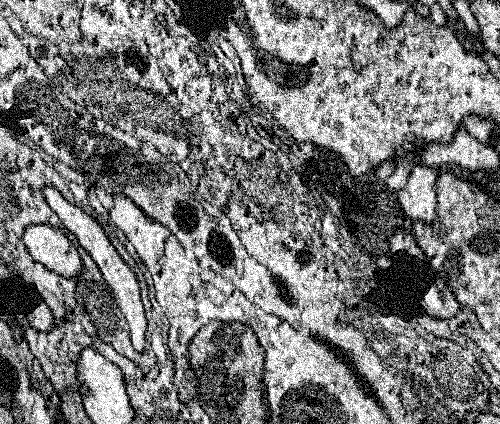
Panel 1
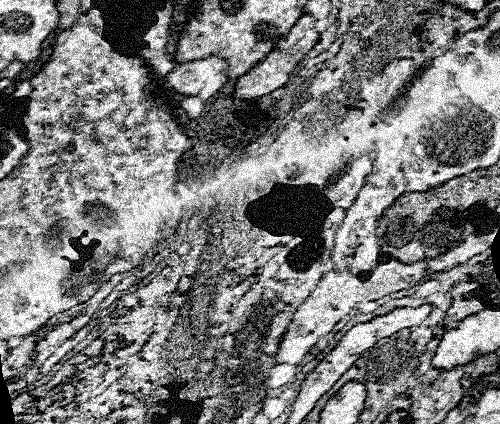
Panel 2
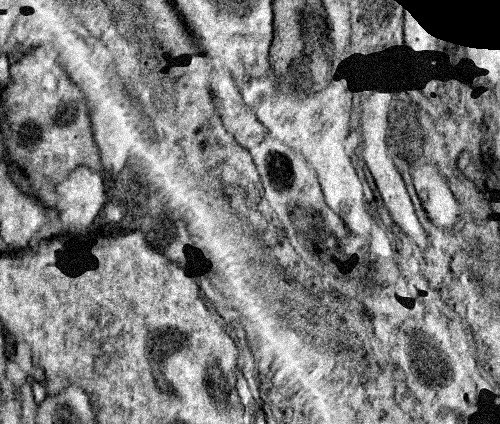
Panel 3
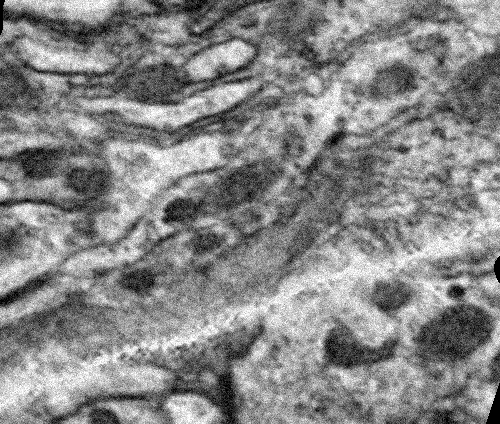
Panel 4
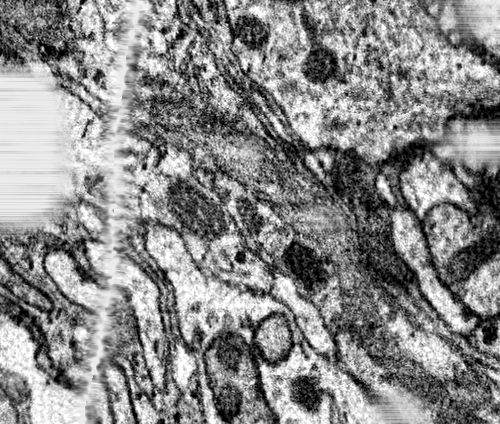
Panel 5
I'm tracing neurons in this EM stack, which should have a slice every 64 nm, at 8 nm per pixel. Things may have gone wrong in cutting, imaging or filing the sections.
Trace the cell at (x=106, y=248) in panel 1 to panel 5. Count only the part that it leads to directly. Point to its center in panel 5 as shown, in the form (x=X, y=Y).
(x=144, y=294)

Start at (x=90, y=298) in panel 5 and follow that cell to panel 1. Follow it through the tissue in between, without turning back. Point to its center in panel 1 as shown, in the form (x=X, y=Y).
(x=50, y=247)

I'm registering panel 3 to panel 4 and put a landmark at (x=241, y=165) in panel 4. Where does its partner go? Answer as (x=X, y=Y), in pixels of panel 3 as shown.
(x=331, y=223)

